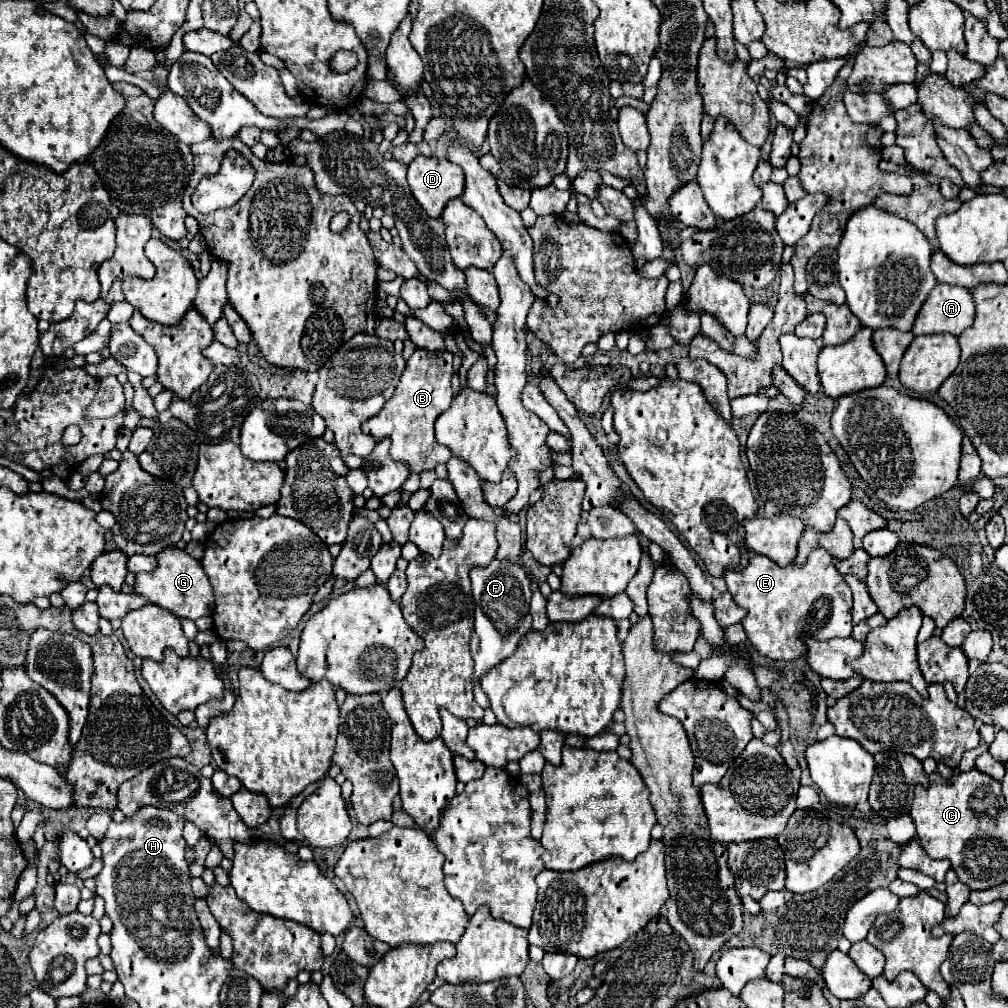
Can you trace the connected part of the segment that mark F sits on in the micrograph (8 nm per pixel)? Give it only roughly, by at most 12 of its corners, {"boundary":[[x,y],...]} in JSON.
{"boundary":[[474,566],[474,680],[532,628],[524,568]]}

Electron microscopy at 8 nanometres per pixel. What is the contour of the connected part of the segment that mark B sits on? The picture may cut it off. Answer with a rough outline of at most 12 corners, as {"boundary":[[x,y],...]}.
{"boundary":[[418,348],[362,430],[416,474],[452,458],[434,422],[454,396],[450,350]]}

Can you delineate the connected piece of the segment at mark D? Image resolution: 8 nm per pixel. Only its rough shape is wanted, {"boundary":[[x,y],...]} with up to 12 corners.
{"boundary":[[418,156],[408,186],[430,218],[464,190],[462,168]]}

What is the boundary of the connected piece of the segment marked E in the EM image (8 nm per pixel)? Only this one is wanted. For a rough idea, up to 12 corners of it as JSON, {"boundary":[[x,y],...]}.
{"boundary":[[822,548],[726,570],[762,656],[852,632],[850,586]]}

